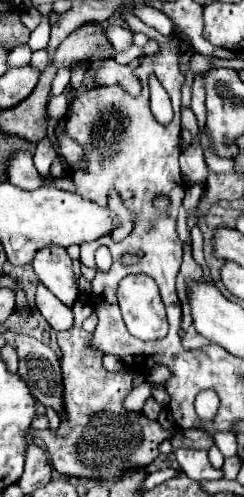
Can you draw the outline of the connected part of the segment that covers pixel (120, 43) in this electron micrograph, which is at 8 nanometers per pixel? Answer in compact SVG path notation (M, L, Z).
M109 26L107 38L111 40L111 44L113 44L113 48L115 48L117 52L123 52L123 50L127 50L127 48L133 44L133 34L131 34L131 30L121 28L121 26Z

